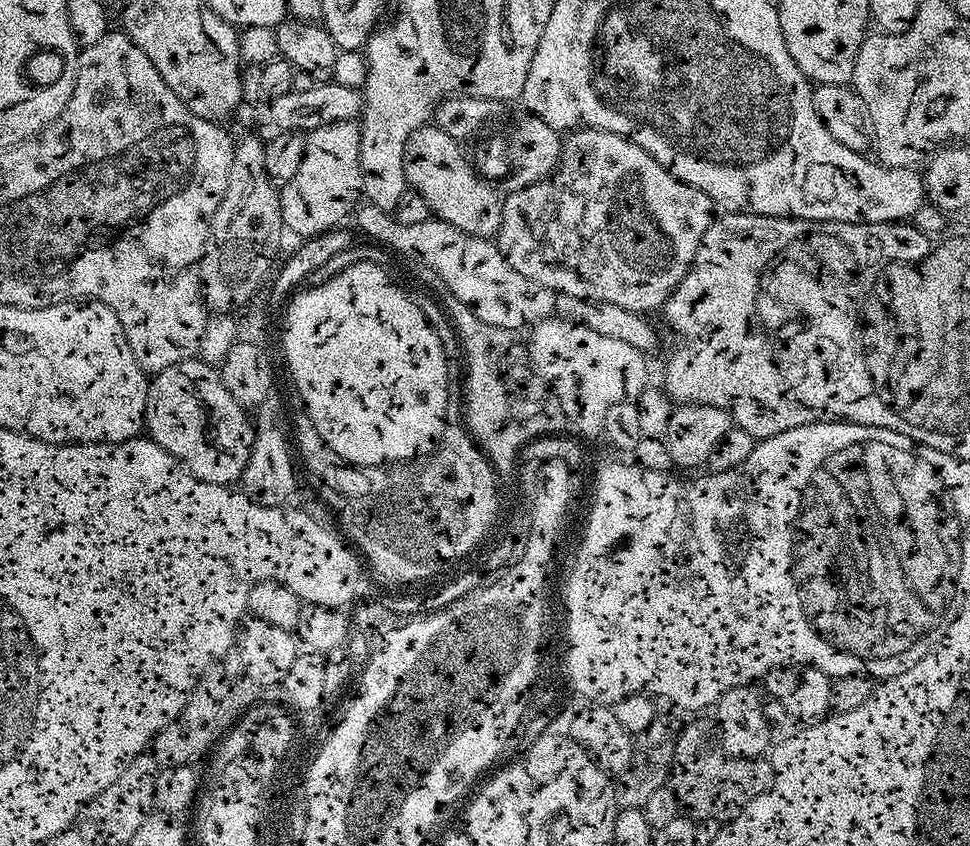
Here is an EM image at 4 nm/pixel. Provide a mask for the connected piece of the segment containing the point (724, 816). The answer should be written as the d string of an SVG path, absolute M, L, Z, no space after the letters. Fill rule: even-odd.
M692 718L692 721L683 729L679 729L676 737L676 745L674 746L674 758L672 759L672 771L670 773L670 786L674 790L674 794L678 798L681 809L693 820L705 820L706 818L714 818L721 822L727 822L734 819L738 814L742 814L742 810L746 810L747 804L754 802L754 798L758 798L758 794L766 794L766 790L770 790L770 786L774 786L774 766L771 759L764 756L751 756L750 758L742 758L741 756L730 756L727 750L720 745L720 730L715 719L696 720L700 718Z

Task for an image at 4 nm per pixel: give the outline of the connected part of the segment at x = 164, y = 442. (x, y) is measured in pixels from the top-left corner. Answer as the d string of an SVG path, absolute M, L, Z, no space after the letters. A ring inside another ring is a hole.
M202 359L174 362L149 379L144 411L147 435L202 482L232 486L239 481L256 440L248 416L226 390L219 371Z

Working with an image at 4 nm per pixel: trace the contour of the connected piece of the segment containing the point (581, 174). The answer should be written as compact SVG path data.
M577 128L569 131L563 137L560 145L560 161L556 163L554 171L547 178L542 178L537 184L531 184L525 188L516 188L508 197L503 197L500 209L500 228L494 237L494 243L500 247L500 253L504 255L504 260L518 270L530 282L546 286L555 292L561 292L574 298L583 300L593 300L596 304L613 304L622 306L622 310L649 314L655 310L663 309L663 306L672 292L686 278L688 267L694 262L694 254L698 254L698 246L706 234L706 230L714 219L714 205L712 199L702 190L674 178L670 170L662 167L657 160L642 146L638 146L627 136L619 136L613 132L603 132L601 128Z

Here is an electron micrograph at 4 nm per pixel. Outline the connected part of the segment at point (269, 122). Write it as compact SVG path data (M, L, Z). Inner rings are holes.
M316 82L312 90L270 96L257 103L255 108L257 128L255 131L261 140L267 142L278 138L278 134L287 132L307 134L327 124L356 120L362 111L362 92L361 89L342 86L335 82Z

